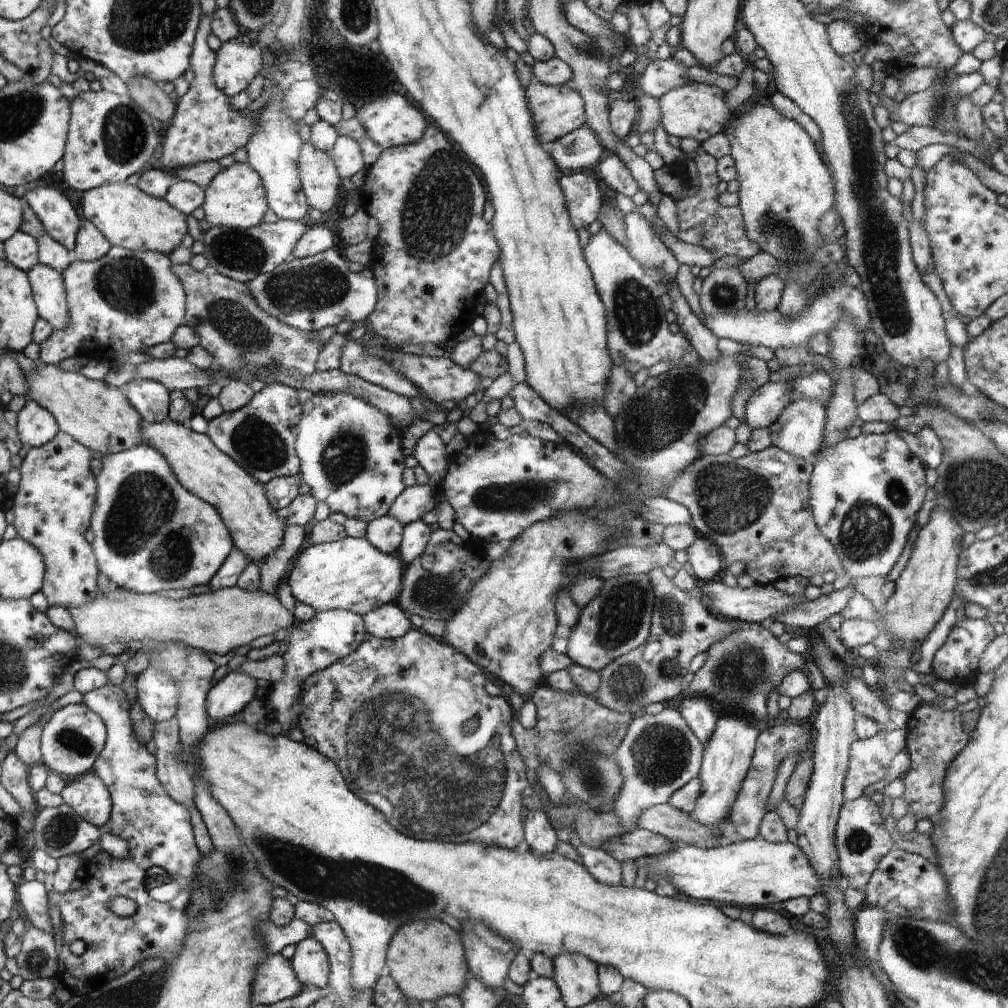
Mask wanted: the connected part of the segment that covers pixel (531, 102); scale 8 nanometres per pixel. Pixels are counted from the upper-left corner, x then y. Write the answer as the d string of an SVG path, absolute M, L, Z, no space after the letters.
M532 80L527 88L527 100L530 112L535 118L536 134L544 144L551 144L565 134L579 129L586 122L585 104L580 93L566 85L545 85Z

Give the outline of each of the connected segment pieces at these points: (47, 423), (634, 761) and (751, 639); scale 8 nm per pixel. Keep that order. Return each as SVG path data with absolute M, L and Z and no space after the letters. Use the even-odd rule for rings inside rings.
M28 400L18 412L17 433L24 446L39 447L59 434L59 423L55 416L36 401Z
M666 707L662 712L655 715L645 713L635 715L634 721L627 728L626 738L623 739L618 750L614 752L615 759L623 773L623 788L620 791L619 798L615 800L612 810L623 826L622 834L632 831L644 811L655 805L668 803L674 792L694 777L699 776L704 748L705 745L700 742L700 739L687 724L684 716L676 709Z
M727 621L731 622L733 631L707 650L708 659L695 673L692 683L685 690L684 698L698 695L714 700L716 705L720 703L724 708L748 710L748 713L744 713L746 717L766 719L768 693L772 689L777 690L782 679L790 672L805 670L807 657L793 653L758 623Z

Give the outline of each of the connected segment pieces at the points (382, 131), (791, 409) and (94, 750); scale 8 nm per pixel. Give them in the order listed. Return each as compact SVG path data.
M396 92L363 105L357 109L356 117L363 122L366 137L384 149L419 142L427 130L426 120L424 120L424 116L422 116L418 107L412 106L404 96Z
M790 401L769 427L772 445L804 460L816 458L824 445L827 410L820 401Z
M82 703L70 704L54 711L41 734L41 758L48 770L62 776L80 776L88 772L107 744L107 725L91 708Z

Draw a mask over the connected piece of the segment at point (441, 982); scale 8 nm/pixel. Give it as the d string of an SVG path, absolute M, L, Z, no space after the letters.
M416 919L403 924L392 935L387 948L386 970L408 999L431 1006L443 996L459 995L466 987L467 958L464 958L460 936L440 919Z

